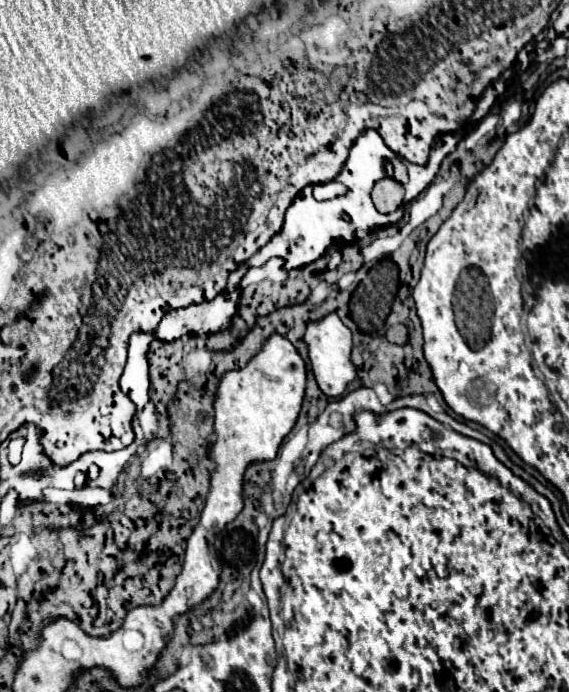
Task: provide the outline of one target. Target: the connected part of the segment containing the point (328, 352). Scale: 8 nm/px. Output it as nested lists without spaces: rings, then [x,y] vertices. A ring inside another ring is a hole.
[[[330,313],[321,319],[309,321],[307,325],[307,347],[309,347],[309,359],[311,369],[315,373],[317,385],[321,391],[329,397],[339,397],[347,389],[347,385],[355,379],[357,369],[351,363],[351,331],[343,325],[336,313]]]

